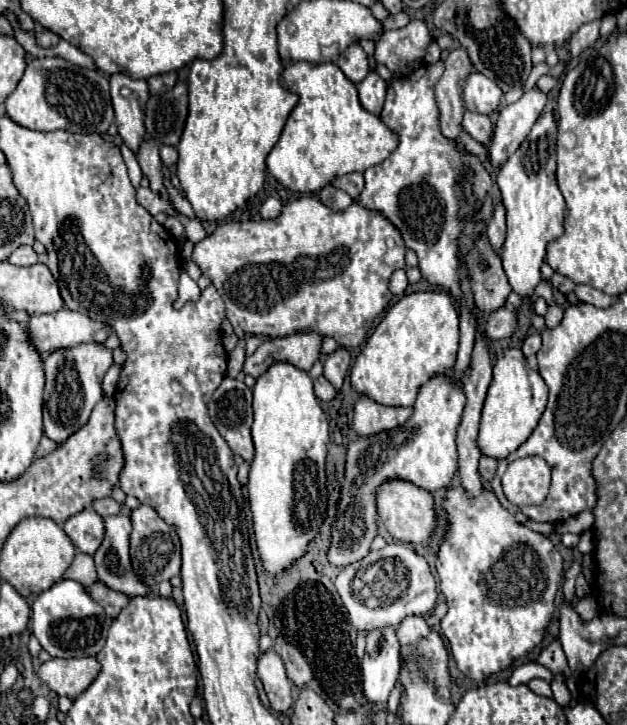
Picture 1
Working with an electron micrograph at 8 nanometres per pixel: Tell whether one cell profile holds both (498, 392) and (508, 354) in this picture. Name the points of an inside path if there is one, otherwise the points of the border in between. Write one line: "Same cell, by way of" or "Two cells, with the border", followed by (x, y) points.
Same cell, by way of (511, 375)

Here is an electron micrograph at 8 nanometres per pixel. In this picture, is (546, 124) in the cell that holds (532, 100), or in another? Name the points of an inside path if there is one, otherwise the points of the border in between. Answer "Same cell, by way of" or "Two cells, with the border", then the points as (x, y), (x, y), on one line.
Two cells, with the border (497, 168), (503, 166), (505, 161), (513, 153), (516, 153), (525, 137), (532, 132), (533, 125), (541, 116), (541, 113), (548, 108)

